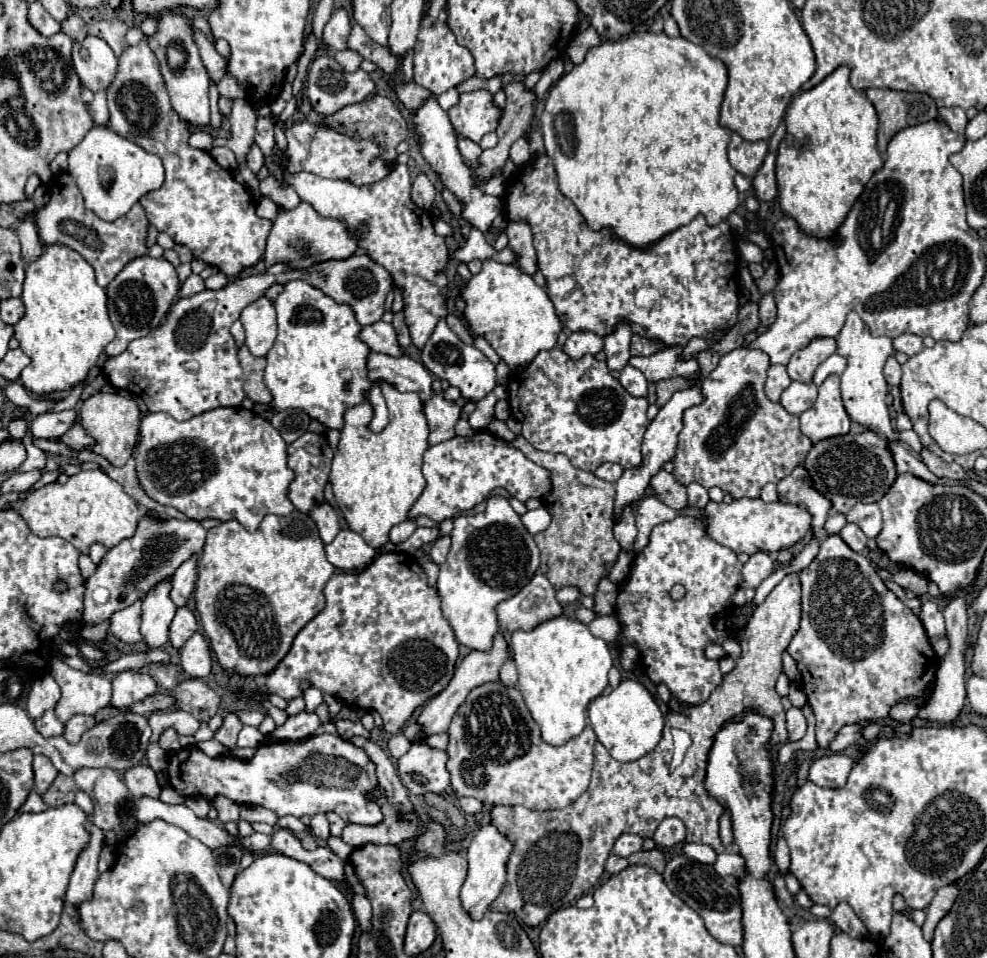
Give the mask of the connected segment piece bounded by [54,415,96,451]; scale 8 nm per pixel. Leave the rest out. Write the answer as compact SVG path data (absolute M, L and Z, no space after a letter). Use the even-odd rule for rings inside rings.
M76 415L74 425L72 425L62 437L58 437L58 439L54 439L54 441L64 443L64 445L70 447L72 451L86 451L86 449L90 449L90 447L96 445L94 437L90 437L90 435L86 433L86 429L82 427L82 423L80 423L80 415Z

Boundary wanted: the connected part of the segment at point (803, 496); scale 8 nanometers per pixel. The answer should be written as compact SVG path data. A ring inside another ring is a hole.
M802 465L798 469L794 469L794 473L790 473L790 477L786 477L778 483L778 497L784 503L806 505L808 511L812 513L814 537L818 537L818 539L824 537L824 521L826 521L832 505L812 487L812 481Z

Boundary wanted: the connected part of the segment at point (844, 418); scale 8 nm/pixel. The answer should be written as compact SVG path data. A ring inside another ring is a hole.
M828 377L818 387L816 403L800 415L800 431L818 443L828 437L846 435L850 431L850 415L844 409L840 393L840 377Z

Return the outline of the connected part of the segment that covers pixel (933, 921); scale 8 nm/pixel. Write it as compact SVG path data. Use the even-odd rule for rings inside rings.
M946 885L946 889L938 889L938 893L934 895L932 903L928 905L928 917L926 917L926 923L922 925L922 931L924 931L926 941L932 941L936 925L940 923L942 917L948 915L948 911L950 911L950 907L952 907L956 895L958 895L956 885Z

